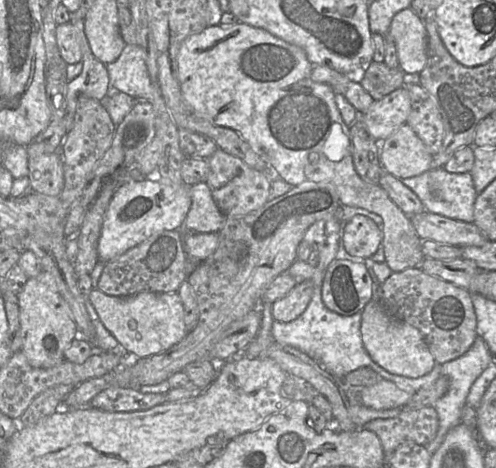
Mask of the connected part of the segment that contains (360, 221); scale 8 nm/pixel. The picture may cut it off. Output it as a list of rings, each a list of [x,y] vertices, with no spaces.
[[[354,215],[341,228],[343,248],[352,260],[369,259],[380,247],[382,239],[382,229],[363,215]]]

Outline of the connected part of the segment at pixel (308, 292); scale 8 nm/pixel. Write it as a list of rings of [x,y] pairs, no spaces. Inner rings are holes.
[[[311,280],[298,283],[284,298],[271,304],[271,313],[275,321],[290,322],[298,318],[309,305],[314,291]]]

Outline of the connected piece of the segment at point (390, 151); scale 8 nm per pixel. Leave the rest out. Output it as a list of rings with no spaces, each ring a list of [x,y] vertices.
[[[407,123],[399,127],[385,140],[377,142],[380,144],[380,162],[383,166],[383,170],[398,179],[418,176],[433,169],[433,155]]]

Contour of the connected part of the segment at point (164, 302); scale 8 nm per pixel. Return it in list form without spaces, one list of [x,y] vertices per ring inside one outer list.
[[[92,289],[87,297],[121,349],[135,355],[136,359],[162,353],[181,342],[188,333],[183,304],[177,293],[140,292],[130,296],[110,296]]]

